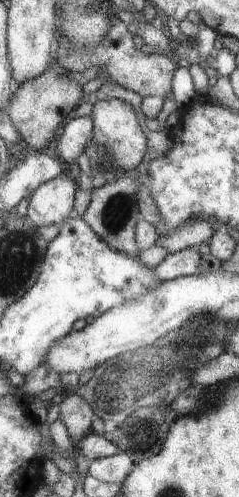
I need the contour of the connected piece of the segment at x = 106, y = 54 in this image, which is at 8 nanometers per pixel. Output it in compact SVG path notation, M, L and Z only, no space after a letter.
M112 17L107 36L99 45L93 48L73 46L63 38L63 40L56 42L55 59L63 69L79 73L83 73L85 69L92 65L103 64L105 69L100 71L97 76L103 76L108 81L123 85L123 87L134 91L142 98L158 96L163 99L173 99L172 82L177 69L175 60L165 53L145 55L137 49L139 46L139 40L128 31L124 23L116 17Z

